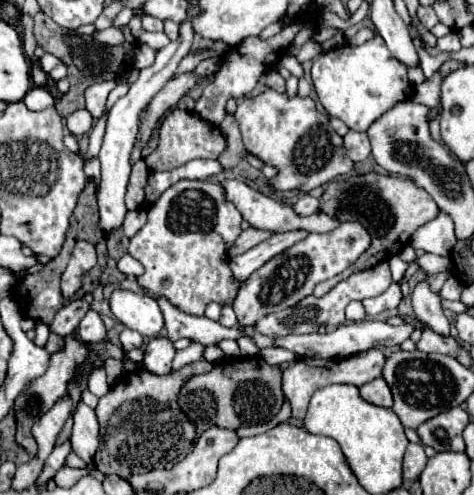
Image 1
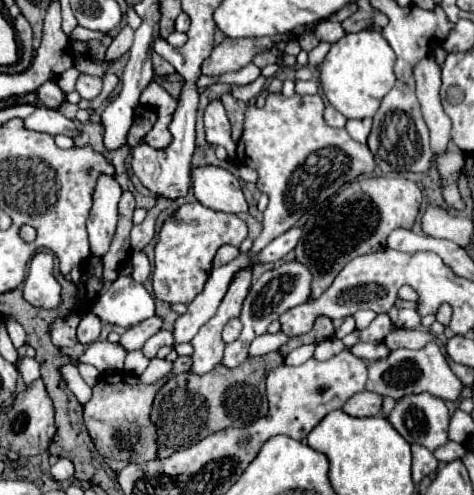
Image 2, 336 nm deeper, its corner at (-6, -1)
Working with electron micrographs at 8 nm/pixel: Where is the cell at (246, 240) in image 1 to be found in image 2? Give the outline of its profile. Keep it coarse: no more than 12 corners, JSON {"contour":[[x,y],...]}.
{"contour":[[222,246],[214,258],[214,268],[240,256],[238,246]]}

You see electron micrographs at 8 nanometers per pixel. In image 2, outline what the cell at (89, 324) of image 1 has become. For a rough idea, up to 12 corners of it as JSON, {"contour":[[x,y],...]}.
{"contour":[[88,312],[78,324],[78,340],[92,344],[98,340],[102,322]]}

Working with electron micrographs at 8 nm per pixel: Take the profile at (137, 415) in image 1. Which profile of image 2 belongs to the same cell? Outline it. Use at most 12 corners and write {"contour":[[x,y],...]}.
{"contour":[[126,372],[100,376],[84,422],[106,464],[158,458],[156,392]]}

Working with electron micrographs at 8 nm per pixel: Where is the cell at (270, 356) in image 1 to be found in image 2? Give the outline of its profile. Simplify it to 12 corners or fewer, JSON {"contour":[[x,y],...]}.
{"contour":[[338,338],[316,346],[314,358],[328,360],[344,350]]}

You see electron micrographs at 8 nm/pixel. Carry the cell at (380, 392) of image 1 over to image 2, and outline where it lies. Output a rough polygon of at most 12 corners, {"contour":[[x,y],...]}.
{"contour":[[354,394],[342,410],[350,416],[380,416],[382,396]]}

